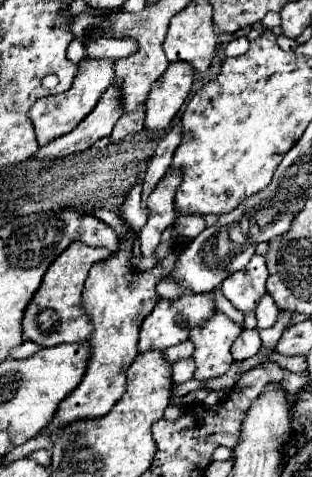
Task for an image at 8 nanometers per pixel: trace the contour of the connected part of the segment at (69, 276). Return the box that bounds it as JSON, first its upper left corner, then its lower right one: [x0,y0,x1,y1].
[22,241,110,347]

